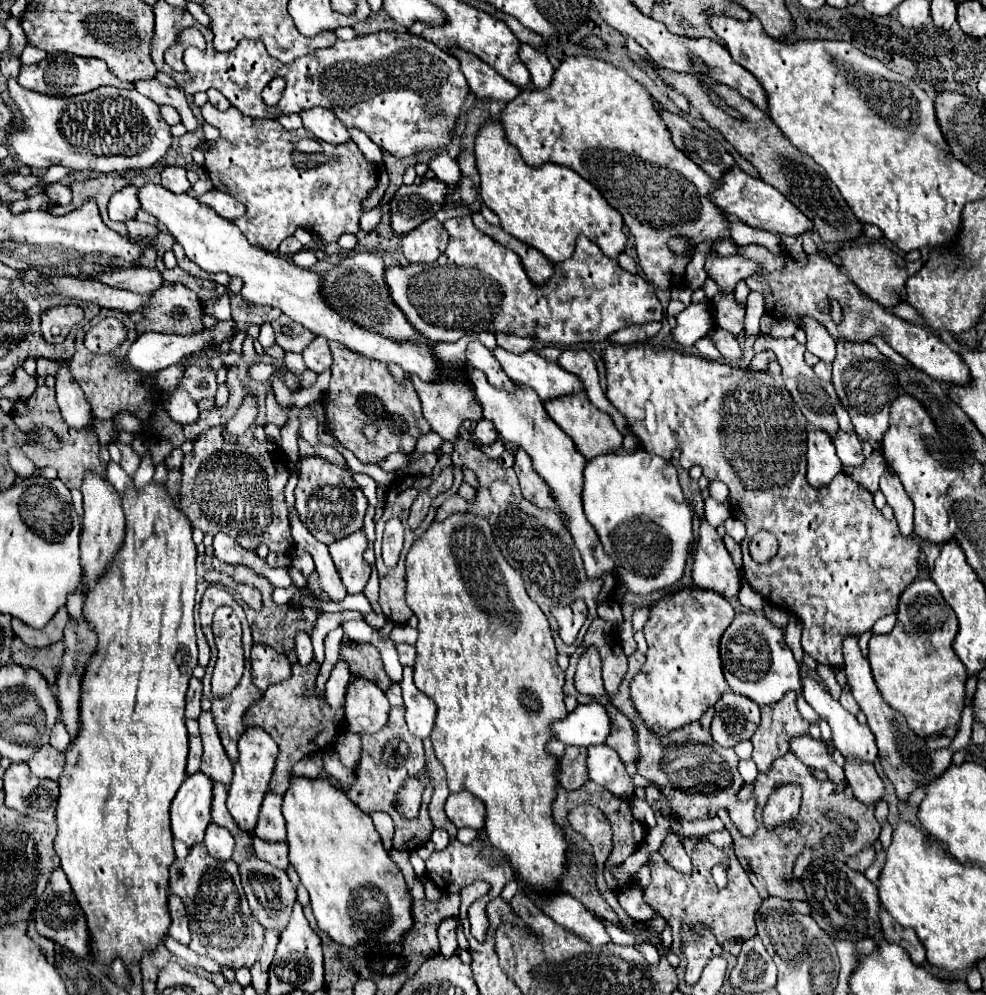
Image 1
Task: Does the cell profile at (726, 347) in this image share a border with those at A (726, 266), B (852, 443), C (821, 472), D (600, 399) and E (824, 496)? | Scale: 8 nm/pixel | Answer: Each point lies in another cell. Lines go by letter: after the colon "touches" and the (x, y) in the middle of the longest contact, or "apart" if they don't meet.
A: apart
B: apart
C: apart
D: apart
E: touches (727, 361)

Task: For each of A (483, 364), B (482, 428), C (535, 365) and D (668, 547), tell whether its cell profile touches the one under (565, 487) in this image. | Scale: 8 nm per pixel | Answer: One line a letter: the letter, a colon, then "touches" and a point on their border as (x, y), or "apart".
A: touches (489, 381)
B: touches (494, 426)
C: touches (532, 390)
D: touches (590, 523)

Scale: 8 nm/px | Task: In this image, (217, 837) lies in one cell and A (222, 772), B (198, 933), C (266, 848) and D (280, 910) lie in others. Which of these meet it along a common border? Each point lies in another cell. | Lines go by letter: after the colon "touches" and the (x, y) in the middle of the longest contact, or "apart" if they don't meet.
A: apart
B: touches (211, 855)
C: apart
D: touches (229, 833)

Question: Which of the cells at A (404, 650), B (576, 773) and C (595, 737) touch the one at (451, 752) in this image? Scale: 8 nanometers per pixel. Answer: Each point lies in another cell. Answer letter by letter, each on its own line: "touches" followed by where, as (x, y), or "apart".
A: touches (416, 655)
B: touches (559, 772)
C: touches (555, 722)

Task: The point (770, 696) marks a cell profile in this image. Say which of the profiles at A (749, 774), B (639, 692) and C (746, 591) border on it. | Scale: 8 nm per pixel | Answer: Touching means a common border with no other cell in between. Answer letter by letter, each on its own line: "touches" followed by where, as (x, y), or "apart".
A: apart
B: touches (719, 654)
C: touches (756, 612)

